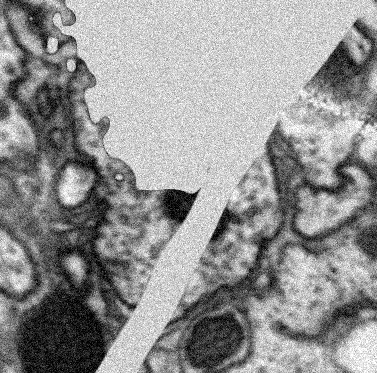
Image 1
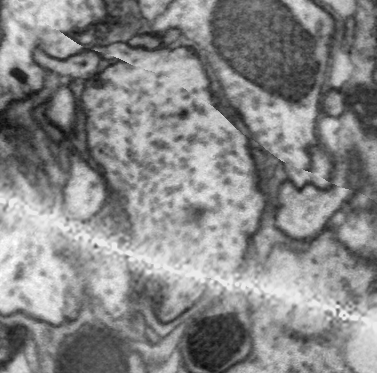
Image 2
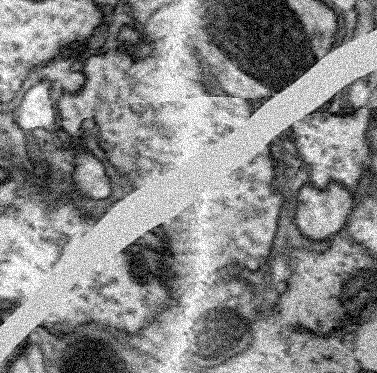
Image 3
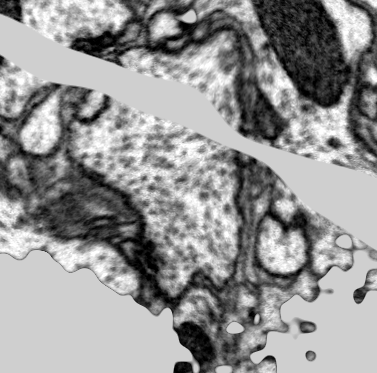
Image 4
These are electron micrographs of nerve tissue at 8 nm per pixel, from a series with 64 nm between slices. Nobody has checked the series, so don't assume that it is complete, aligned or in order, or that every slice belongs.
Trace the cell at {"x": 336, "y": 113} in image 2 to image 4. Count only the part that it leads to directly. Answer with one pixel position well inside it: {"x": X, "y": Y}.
{"x": 369, "y": 101}

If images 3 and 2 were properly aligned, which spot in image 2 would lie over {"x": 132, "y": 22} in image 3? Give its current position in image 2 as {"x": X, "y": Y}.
{"x": 141, "y": 20}

